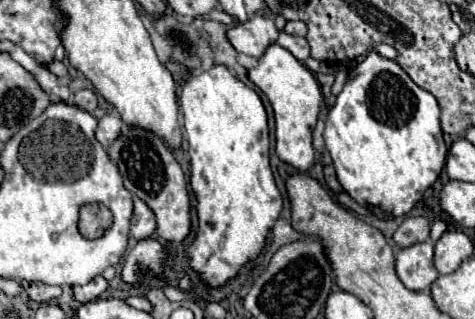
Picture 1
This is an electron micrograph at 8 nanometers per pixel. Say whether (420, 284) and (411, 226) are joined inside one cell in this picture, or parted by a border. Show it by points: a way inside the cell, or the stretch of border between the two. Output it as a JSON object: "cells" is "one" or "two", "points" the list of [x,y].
{"cells":"two","points":[[396,250],[402,250],[406,247],[416,245],[416,243],[423,243],[424,241],[429,240]]}

